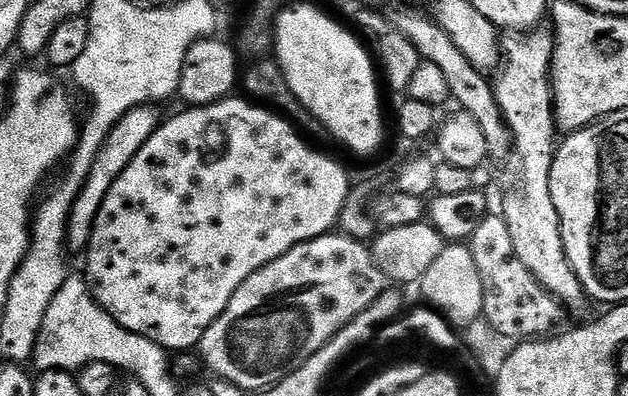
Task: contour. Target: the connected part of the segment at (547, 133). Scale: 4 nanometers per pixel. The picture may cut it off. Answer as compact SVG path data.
M537 29L509 38L512 40L503 44L502 62L494 75L496 101L512 134L512 150L516 159L516 180L504 195L502 214L506 229L510 229L510 241L514 241L518 261L526 265L526 269L559 301L567 314L569 311L576 321L580 321L585 318L583 315L590 306L588 290L582 281L578 281L566 257L558 209L554 209L554 201L550 197L550 169L558 146L550 78L556 41L551 30L544 30Z

